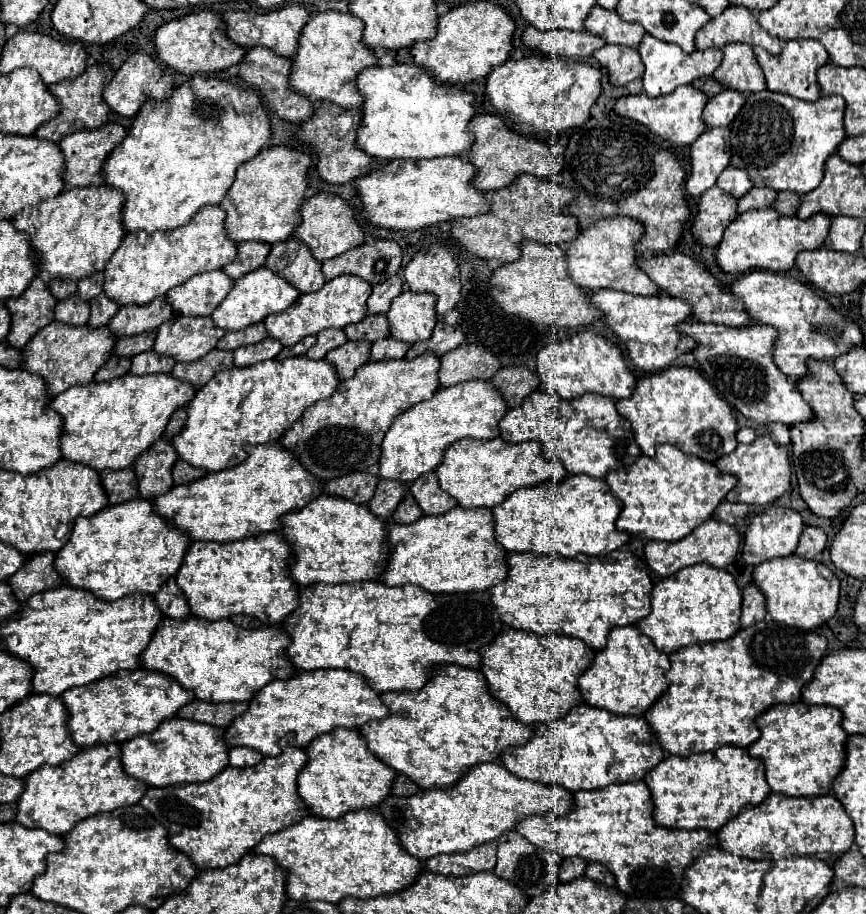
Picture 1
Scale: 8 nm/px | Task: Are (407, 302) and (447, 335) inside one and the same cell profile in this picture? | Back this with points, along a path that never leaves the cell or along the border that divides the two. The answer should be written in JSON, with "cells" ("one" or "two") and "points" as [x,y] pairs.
{"cells":"two","points":[[411,345],[418,342],[425,342],[426,340],[428,340],[428,338],[432,336],[435,325],[437,324],[437,321],[440,318]]}

